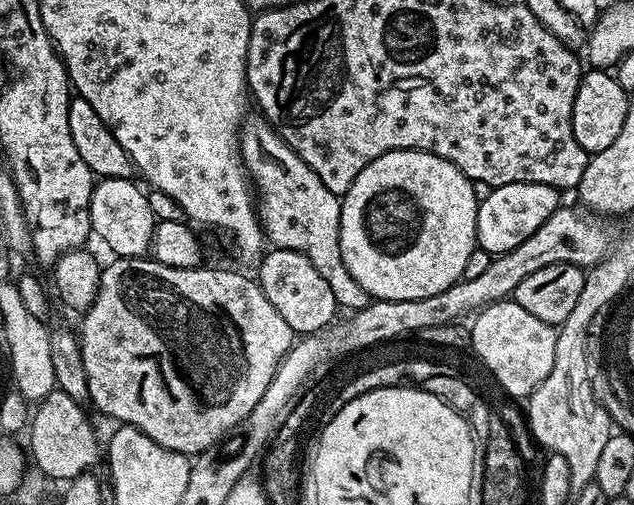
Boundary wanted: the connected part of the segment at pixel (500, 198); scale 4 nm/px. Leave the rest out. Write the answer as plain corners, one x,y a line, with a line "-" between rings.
517,182
516,184
504,184
493,187
490,194
478,203
478,215
476,216
476,243
477,249
486,250
491,256
497,256
516,248
516,244
524,244
552,212
560,208
560,192
555,186
548,184
528,184

